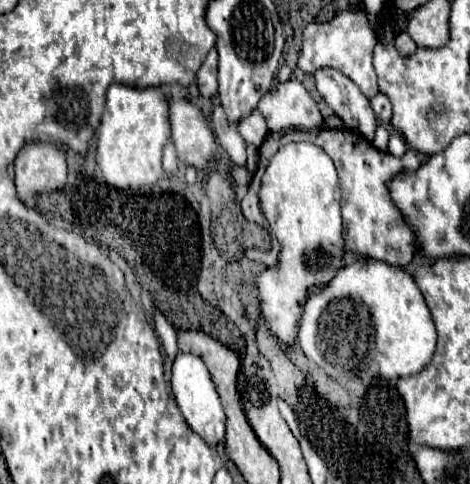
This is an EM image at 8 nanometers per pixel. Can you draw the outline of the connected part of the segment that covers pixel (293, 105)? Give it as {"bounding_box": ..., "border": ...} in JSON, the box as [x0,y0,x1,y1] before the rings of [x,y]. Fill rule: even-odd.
{"bounding_box":[257,80,321,132],"border":[[[289,80],[279,84],[277,92],[267,92],[257,108],[271,132],[281,132],[289,128],[317,128],[321,126],[321,114],[299,80]]]}

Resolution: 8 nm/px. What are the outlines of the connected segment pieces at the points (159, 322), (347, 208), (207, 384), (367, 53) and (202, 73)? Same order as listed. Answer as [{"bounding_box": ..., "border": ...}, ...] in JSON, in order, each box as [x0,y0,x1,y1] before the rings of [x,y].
[{"bounding_box":[153,306,177,360],"border":[[[157,306],[153,310],[155,310],[155,314],[153,314],[155,330],[157,330],[159,338],[161,338],[161,344],[163,344],[165,352],[167,352],[167,356],[173,360],[175,354],[177,354],[177,334],[175,334],[175,328],[167,322],[167,318],[161,314],[161,310]]]},{"bounding_box":[241,128,421,266],"border":[[[321,128],[317,134],[293,130],[285,132],[279,140],[267,138],[263,146],[259,148],[259,168],[251,180],[247,196],[241,200],[241,210],[243,216],[249,222],[257,222],[259,226],[265,226],[269,230],[269,222],[265,220],[265,214],[261,212],[261,200],[257,196],[261,188],[261,178],[265,174],[265,168],[269,166],[269,158],[275,156],[275,152],[285,146],[287,142],[299,142],[299,140],[311,140],[319,148],[323,148],[331,160],[335,162],[337,174],[339,174],[339,188],[341,188],[341,214],[343,214],[343,240],[345,240],[345,250],[363,256],[363,258],[375,258],[385,264],[393,266],[407,266],[415,252],[417,252],[417,230],[405,222],[403,212],[393,204],[391,192],[389,192],[389,182],[399,176],[401,172],[413,172],[421,166],[421,160],[413,148],[407,148],[403,158],[395,158],[387,152],[375,150],[363,136],[359,136],[353,130],[329,130]]]},{"bounding_box":[171,352,225,446],"border":[[[179,352],[173,362],[171,374],[171,390],[175,394],[177,406],[189,424],[189,428],[199,434],[209,446],[217,446],[225,438],[225,412],[221,406],[221,398],[217,396],[217,388],[209,376],[203,360],[191,352]]]},{"bounding_box":[299,10,377,98],"border":[[[363,10],[339,12],[333,20],[325,24],[309,24],[303,30],[299,68],[311,76],[321,68],[335,68],[341,74],[349,76],[367,98],[373,98],[377,94],[377,74],[373,68],[375,42],[377,42],[377,32],[371,30],[371,24],[367,22],[367,12]]]},{"bounding_box":[197,50,217,98],"border":[[[211,50],[203,66],[199,68],[197,86],[205,98],[211,98],[217,94],[217,50]]]}]

